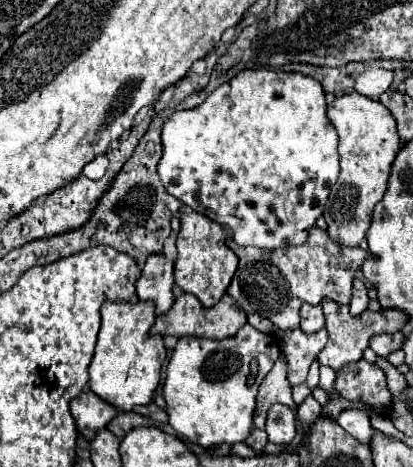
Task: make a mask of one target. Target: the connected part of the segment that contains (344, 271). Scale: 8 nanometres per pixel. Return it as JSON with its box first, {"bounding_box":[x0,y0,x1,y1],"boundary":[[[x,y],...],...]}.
{"bounding_box":[228,226,370,334],"boundary":[[[318,226],[310,230],[310,238],[300,246],[264,250],[254,246],[238,246],[232,238],[228,240],[228,246],[240,258],[240,266],[228,286],[228,294],[248,314],[256,312],[270,318],[276,334],[300,326],[300,308],[304,302],[320,304],[324,298],[332,298],[338,304],[348,304],[354,272],[370,256],[364,248],[348,248],[332,242]]]}

